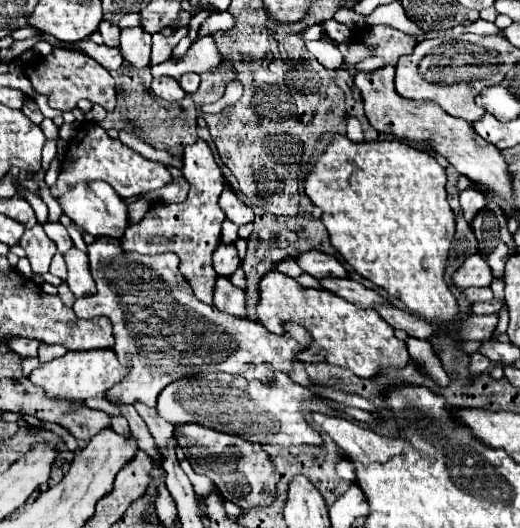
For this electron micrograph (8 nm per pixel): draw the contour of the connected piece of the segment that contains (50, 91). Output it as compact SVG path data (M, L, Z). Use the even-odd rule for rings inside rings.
M56 48L50 56L44 56L40 60L34 60L30 64L24 64L24 76L30 78L44 78L40 82L32 82L34 90L48 96L48 104L58 110L72 110L76 108L76 102L86 98L90 102L100 104L106 110L114 110L116 106L116 82L110 76L104 66L100 66L94 58L88 58L88 54L72 52Z

